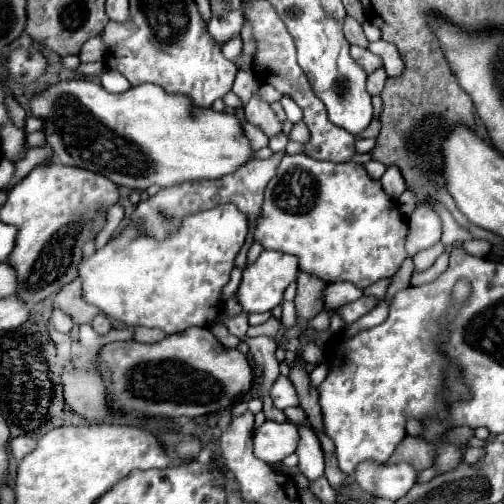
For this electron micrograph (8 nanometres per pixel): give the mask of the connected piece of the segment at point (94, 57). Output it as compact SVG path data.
M96 36L96 38L90 38L82 46L82 50L80 50L78 56L80 56L80 62L98 62L98 60L104 58L104 52L106 52L106 48L102 44L102 38Z

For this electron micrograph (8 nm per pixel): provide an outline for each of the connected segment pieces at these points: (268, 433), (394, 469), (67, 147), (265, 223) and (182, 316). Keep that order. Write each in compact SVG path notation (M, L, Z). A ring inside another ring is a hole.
M264 422L260 428L256 428L254 434L254 456L268 464L276 464L290 456L296 450L298 444L298 430L294 424L284 422Z
M366 462L358 466L354 478L360 484L360 488L370 492L372 496L398 500L416 484L418 472L414 470L414 466L406 462L396 464L396 466L382 466L382 464Z
M78 78L50 86L44 94L30 102L34 116L42 118L46 142L54 148L60 164L80 166L110 178L118 186L130 190L148 190L150 186L168 188L174 184L194 180L218 180L226 174L234 174L242 164L254 158L254 148L242 130L242 122L236 114L216 112L212 108L196 108L188 96L166 94L156 84L142 84L122 94L106 92L100 84Z
M286 154L280 160L276 176L266 186L262 212L254 226L254 242L262 244L266 250L296 256L300 270L310 272L324 282L348 280L358 288L368 288L382 278L394 276L408 258L404 248L406 232L408 224L402 220L398 204L384 194L382 184L372 180L360 164L334 164L314 160L306 154Z
M222 204L218 208L186 216L186 220L182 220L182 224L160 242L146 236L142 228L130 222L104 248L96 250L94 256L80 262L78 278L82 280L82 296L86 302L98 306L108 318L126 326L162 328L166 334L178 334L190 326L206 326L214 308L222 306L222 290L230 282L234 258L242 248L246 234L248 220L234 204Z

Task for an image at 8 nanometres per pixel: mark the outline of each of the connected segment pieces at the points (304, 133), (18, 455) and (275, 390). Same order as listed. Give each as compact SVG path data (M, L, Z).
M298 122L298 124L294 124L294 128L292 128L292 132L290 132L288 138L294 140L294 142L306 144L306 140L310 140L310 132L308 132L308 128L306 128L304 122Z
M18 436L18 438L12 438L8 446L10 446L12 456L16 460L22 460L24 456L28 456L36 448L36 440L30 438L30 436Z
M278 376L278 380L274 382L272 390L270 390L270 396L274 400L274 406L284 410L288 406L298 406L298 396L296 396L296 390L292 386L292 382L284 376Z

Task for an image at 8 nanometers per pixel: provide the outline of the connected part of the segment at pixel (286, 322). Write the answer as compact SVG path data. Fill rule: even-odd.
M282 302L282 308L284 308L284 312L282 312L282 326L284 328L292 328L292 326L296 326L296 308L294 308L294 304L292 302Z

